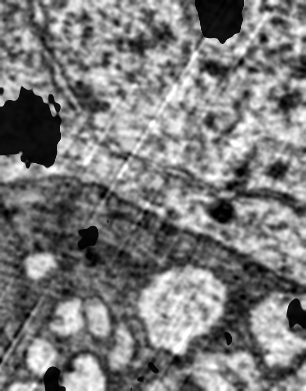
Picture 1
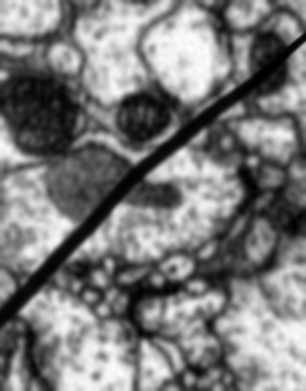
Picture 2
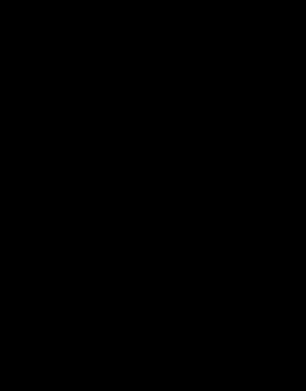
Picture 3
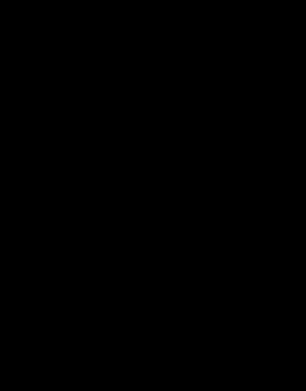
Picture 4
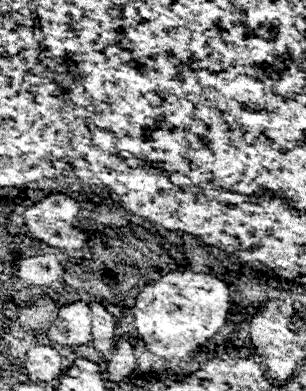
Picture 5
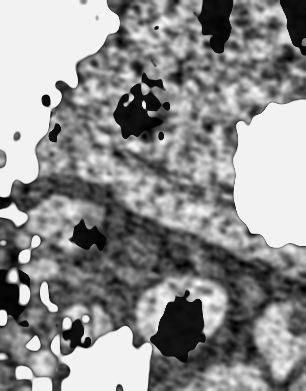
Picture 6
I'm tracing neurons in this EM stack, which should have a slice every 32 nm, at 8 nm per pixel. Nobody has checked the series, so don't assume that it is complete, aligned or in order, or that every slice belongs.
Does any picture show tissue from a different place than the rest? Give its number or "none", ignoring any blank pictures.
2

